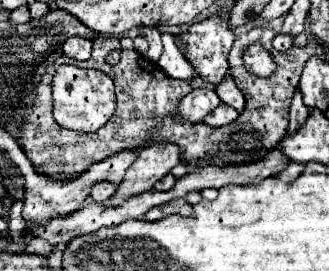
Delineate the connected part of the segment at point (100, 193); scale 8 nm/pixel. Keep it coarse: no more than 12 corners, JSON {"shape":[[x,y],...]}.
{"shape":[[109,182],[91,188],[91,198],[101,204],[113,196],[115,188]]}

